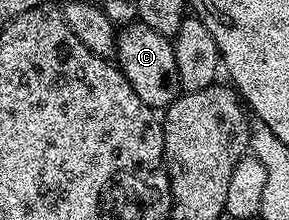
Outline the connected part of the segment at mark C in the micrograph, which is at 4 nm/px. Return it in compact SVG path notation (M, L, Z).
M130 24L115 38L115 62L135 88L139 100L154 110L164 111L182 93L180 74L177 71L174 43L166 35L140 24Z

